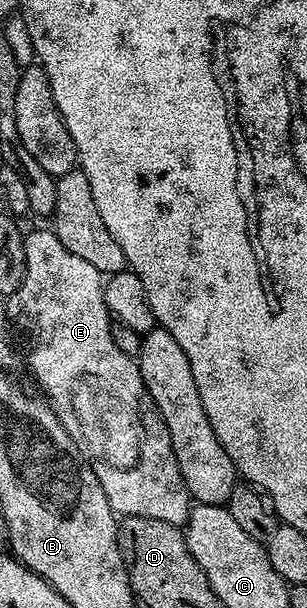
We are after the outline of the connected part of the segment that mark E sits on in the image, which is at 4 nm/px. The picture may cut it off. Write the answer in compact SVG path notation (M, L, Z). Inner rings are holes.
M51 228L27 231L24 234L24 251L26 252L26 272L18 291L18 299L20 298L21 304L32 313L32 318L36 321L36 332L43 338L42 342L33 348L32 356L28 360L29 364L32 365L32 374L36 377L37 384L44 389L42 391L43 397L58 416L62 428L66 428L70 440L74 440L78 452L88 462L88 467L94 472L94 476L98 476L98 484L102 484L102 492L106 492L106 500L117 516L146 516L154 520L166 520L166 524L183 527L188 521L190 509L188 489L182 480L182 472L178 472L178 460L174 460L174 448L170 444L170 432L142 380L139 361L126 356L126 352L122 352L118 349L118 344L114 344L114 336L112 335L114 319L109 314L104 299L105 279L98 272L98 268L94 268L86 260L74 256L74 252L69 252L62 244L62 240L58 240L55 230Z

